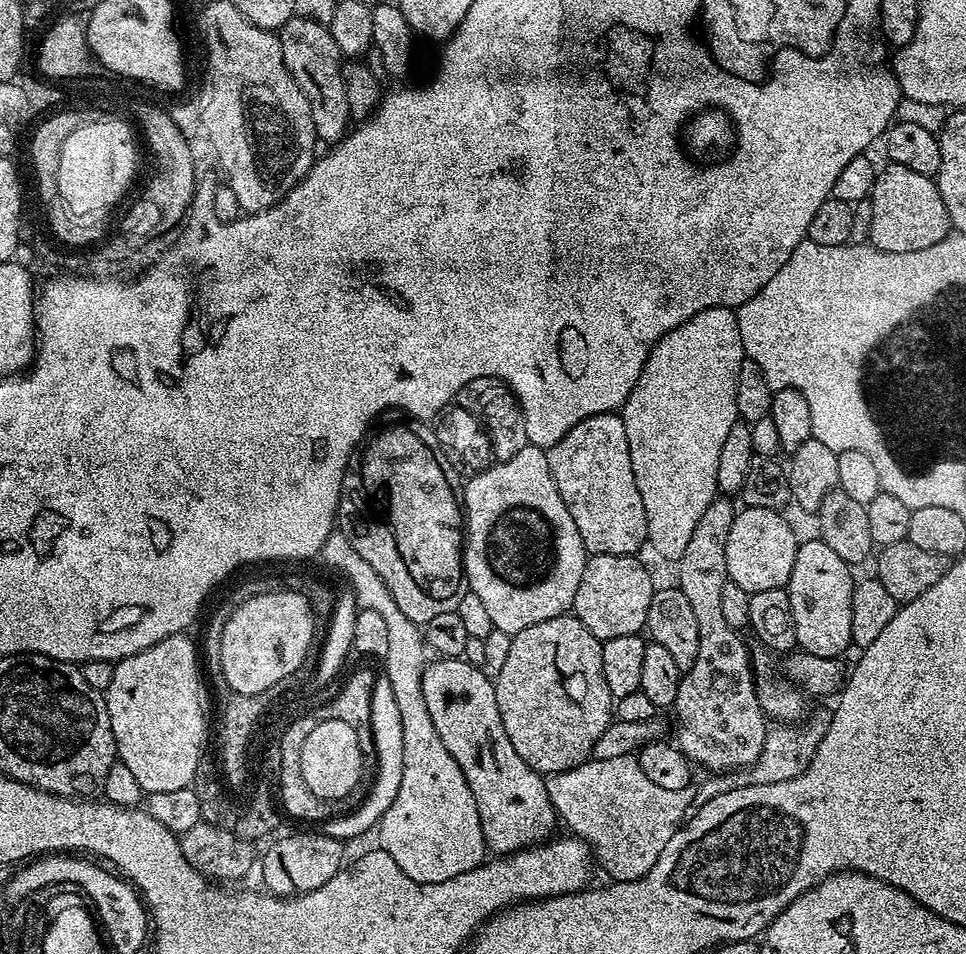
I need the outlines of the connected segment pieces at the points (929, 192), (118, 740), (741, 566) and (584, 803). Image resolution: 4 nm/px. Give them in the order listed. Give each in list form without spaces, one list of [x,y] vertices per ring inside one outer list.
[[[891,162],[885,163],[885,168],[881,167],[876,174],[876,181],[872,187],[872,195],[870,197],[873,204],[873,221],[870,224],[870,232],[868,234],[868,240],[871,247],[882,250],[883,252],[889,252],[890,254],[910,254],[914,250],[926,250],[926,246],[934,246],[934,242],[942,242],[942,238],[946,238],[950,235],[950,225],[948,223],[948,215],[946,214],[946,202],[942,202],[942,194],[938,194],[938,186],[935,179],[930,176],[923,176],[918,174],[915,170],[906,170],[906,166],[898,166]]]
[[[188,634],[162,638],[162,642],[154,642],[154,646],[130,658],[115,661],[114,678],[103,698],[110,714],[119,763],[134,773],[134,779],[145,793],[182,790],[193,783],[206,749],[206,741],[200,737],[200,689],[204,685],[196,644]]]
[[[744,506],[737,511],[734,526],[730,526],[730,538],[726,538],[728,579],[749,594],[785,587],[794,570],[798,539],[795,530],[780,515],[774,508]]]
[[[635,755],[620,758],[596,760],[589,758],[583,764],[574,766],[569,772],[554,772],[545,779],[546,794],[554,806],[557,817],[568,827],[571,835],[581,839],[598,859],[604,863],[606,871],[612,875],[613,881],[637,880],[642,878],[658,862],[662,850],[666,850],[666,842],[674,838],[674,834],[684,823],[692,808],[691,787],[682,790],[666,790],[662,786],[654,786],[650,778],[642,770],[639,759]]]

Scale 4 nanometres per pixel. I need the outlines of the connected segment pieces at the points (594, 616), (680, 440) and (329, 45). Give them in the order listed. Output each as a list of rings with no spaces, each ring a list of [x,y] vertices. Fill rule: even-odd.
[[[618,554],[589,555],[584,562],[582,582],[578,582],[578,594],[574,594],[571,611],[601,642],[623,638],[626,634],[640,634],[646,628],[646,614],[650,610],[653,591],[648,564],[640,558]]]
[[[707,308],[698,314],[694,314],[686,322],[682,322],[674,330],[667,332],[663,338],[650,350],[646,358],[646,366],[642,366],[640,376],[636,384],[630,390],[626,398],[622,415],[626,426],[626,442],[630,446],[630,466],[634,470],[634,482],[638,486],[638,494],[642,494],[642,506],[646,506],[646,522],[648,523],[647,543],[652,544],[652,548],[657,552],[657,557],[668,562],[679,561],[680,556],[686,550],[686,545],[690,543],[690,538],[694,535],[694,526],[698,526],[698,518],[710,506],[710,502],[717,499],[718,489],[716,479],[718,478],[718,457],[722,454],[722,446],[726,442],[726,437],[730,435],[730,430],[738,422],[736,415],[736,383],[738,382],[738,370],[745,359],[744,347],[742,346],[742,334],[738,334],[738,322],[736,313],[730,308]]]
[[[292,16],[278,29],[282,58],[302,94],[310,102],[310,110],[314,118],[314,130],[317,141],[335,142],[349,131],[346,91],[343,90],[342,57],[338,50],[338,42],[330,34],[327,24],[319,24],[310,18]]]

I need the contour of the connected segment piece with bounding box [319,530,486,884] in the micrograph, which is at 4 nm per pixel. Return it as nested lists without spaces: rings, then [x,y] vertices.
[[[333,530],[326,538],[322,546],[319,559],[325,560],[336,572],[341,572],[348,579],[347,587],[352,590],[360,608],[374,610],[386,622],[386,654],[382,657],[383,675],[390,678],[390,686],[394,690],[394,699],[398,705],[398,715],[402,721],[402,786],[398,789],[398,795],[390,810],[380,820],[378,833],[380,832],[379,847],[383,848],[394,862],[398,862],[398,870],[414,882],[423,884],[437,884],[446,882],[446,878],[458,878],[458,874],[466,874],[474,870],[479,864],[485,863],[486,845],[482,826],[478,818],[478,806],[474,806],[474,794],[470,794],[470,786],[466,782],[466,774],[454,762],[450,750],[446,750],[442,738],[438,738],[438,730],[434,730],[434,722],[430,722],[430,710],[426,710],[426,698],[422,696],[422,674],[426,667],[424,652],[426,645],[422,637],[421,625],[410,622],[402,610],[398,610],[398,602],[392,600],[392,596],[386,590],[386,582],[378,578],[378,574],[359,556],[358,550],[350,546],[350,538],[343,531]]]

